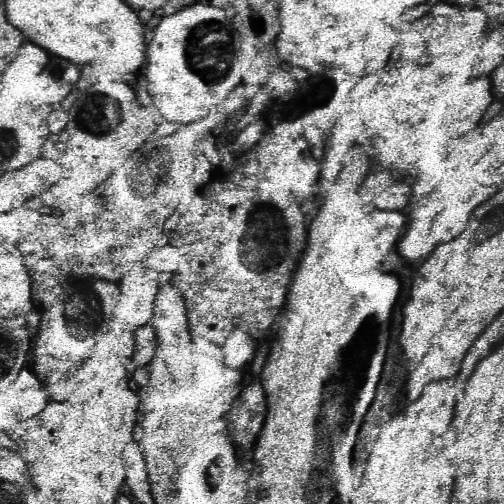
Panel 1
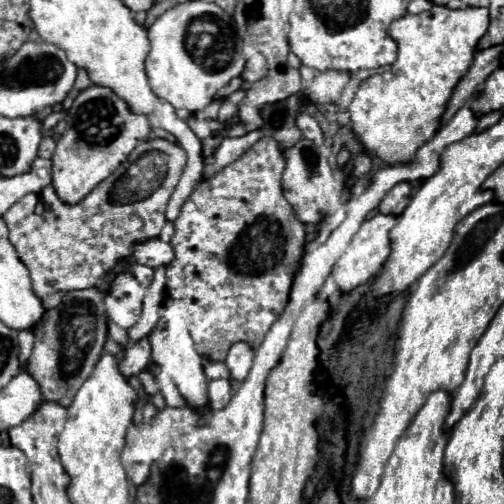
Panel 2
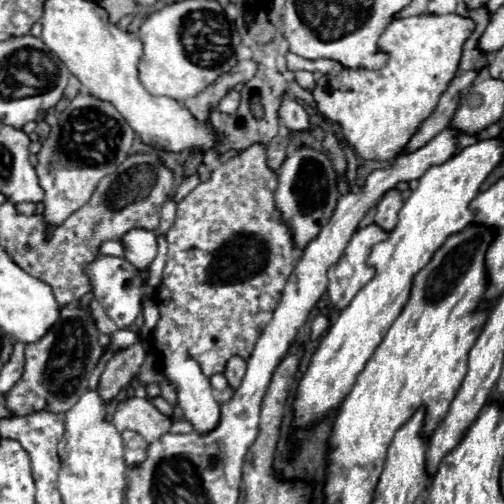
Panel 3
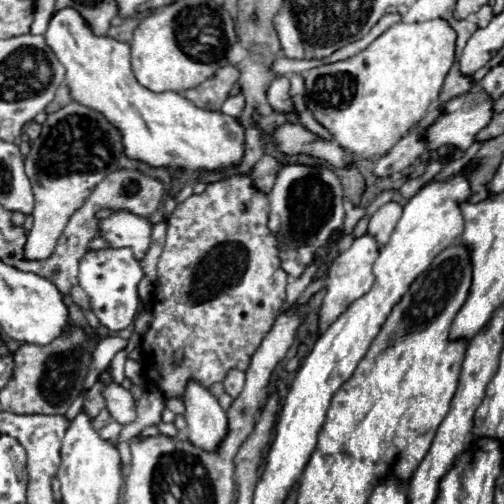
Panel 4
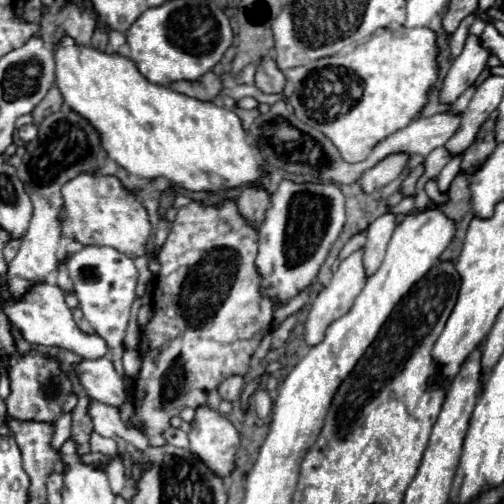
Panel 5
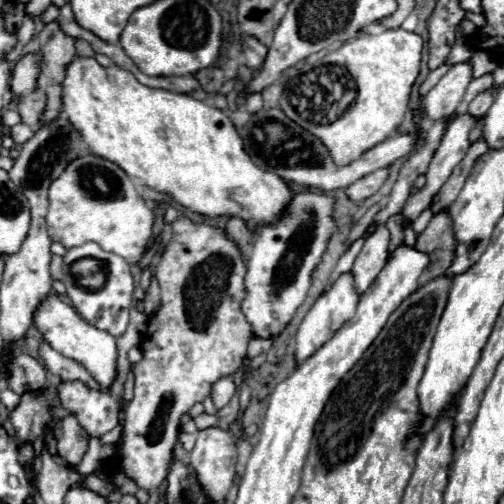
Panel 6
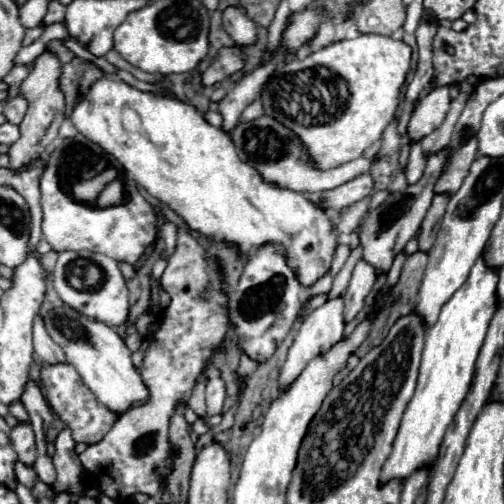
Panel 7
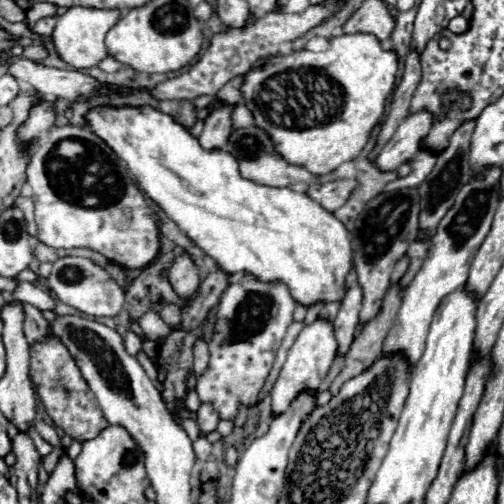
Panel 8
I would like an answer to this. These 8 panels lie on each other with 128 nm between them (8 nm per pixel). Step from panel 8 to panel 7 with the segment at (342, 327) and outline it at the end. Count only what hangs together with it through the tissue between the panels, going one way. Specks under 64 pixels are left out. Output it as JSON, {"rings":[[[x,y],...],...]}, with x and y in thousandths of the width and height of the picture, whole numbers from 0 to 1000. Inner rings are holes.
{"rings":[[[714,516],[702,528],[694,567],[683,583],[683,599],[687,599],[683,631],[687,631],[687,639],[702,635],[706,623],[722,611],[722,595],[734,583],[742,560],[746,560],[746,532],[738,532],[738,524],[730,524],[726,516]]]}

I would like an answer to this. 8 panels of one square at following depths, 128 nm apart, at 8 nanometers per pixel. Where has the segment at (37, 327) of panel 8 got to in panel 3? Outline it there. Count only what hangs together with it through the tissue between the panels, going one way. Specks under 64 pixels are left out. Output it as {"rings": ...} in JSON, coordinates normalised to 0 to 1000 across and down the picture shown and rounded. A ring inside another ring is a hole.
{"rings":[[[266,786],[266,790],[254,790],[250,798],[234,802],[234,810],[226,817],[226,841],[238,857],[266,853],[266,857],[282,861],[294,881],[302,881],[302,873],[313,873],[317,865],[337,857],[341,829],[313,817],[298,802],[298,794],[282,794],[282,790]]]}

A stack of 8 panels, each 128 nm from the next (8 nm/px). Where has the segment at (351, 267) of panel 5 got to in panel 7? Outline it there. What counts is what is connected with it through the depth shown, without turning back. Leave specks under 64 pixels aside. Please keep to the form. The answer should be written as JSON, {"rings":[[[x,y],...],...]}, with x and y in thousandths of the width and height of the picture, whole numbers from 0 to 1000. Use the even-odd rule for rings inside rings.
{"rings":[[[679,587],[651,595],[647,603],[639,603],[635,611],[627,611],[615,627],[607,627],[603,639],[599,639],[599,647],[595,647],[595,655],[591,655],[591,663],[587,663],[587,671],[583,671],[583,683],[579,683],[575,694],[571,694],[567,722],[560,726],[560,738],[556,738],[556,750],[552,750],[556,770],[560,770],[560,774],[571,770],[571,766],[595,746],[595,738],[607,730],[607,722],[611,722],[623,706],[639,702],[639,698],[651,694],[659,683],[667,683],[671,675],[679,675],[683,647],[687,647],[687,635],[683,635],[683,591],[679,591]]]}

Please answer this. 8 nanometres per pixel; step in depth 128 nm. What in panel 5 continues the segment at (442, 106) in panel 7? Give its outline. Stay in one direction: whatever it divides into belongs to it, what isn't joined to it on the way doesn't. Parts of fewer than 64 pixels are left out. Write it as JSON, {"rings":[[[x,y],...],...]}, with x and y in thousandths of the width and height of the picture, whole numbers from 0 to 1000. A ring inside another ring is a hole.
{"rings":[[[933,67],[917,107],[901,119],[889,151],[881,155],[881,171],[873,179],[873,198],[885,206],[905,202],[905,194],[948,155],[948,147],[964,135],[972,99],[956,91],[956,75]]]}

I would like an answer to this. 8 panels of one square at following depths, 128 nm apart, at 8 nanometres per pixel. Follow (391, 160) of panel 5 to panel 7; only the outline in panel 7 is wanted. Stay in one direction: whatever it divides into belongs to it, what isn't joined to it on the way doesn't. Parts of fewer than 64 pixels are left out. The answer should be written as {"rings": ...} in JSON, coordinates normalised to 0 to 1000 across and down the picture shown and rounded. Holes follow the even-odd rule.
{"rings":[[[718,345],[718,349],[710,349],[694,361],[663,373],[663,377],[651,377],[651,381],[635,385],[635,389],[643,397],[643,413],[675,421],[679,413],[698,409],[702,401],[734,389],[738,377],[742,377],[742,353],[734,345]]]}

